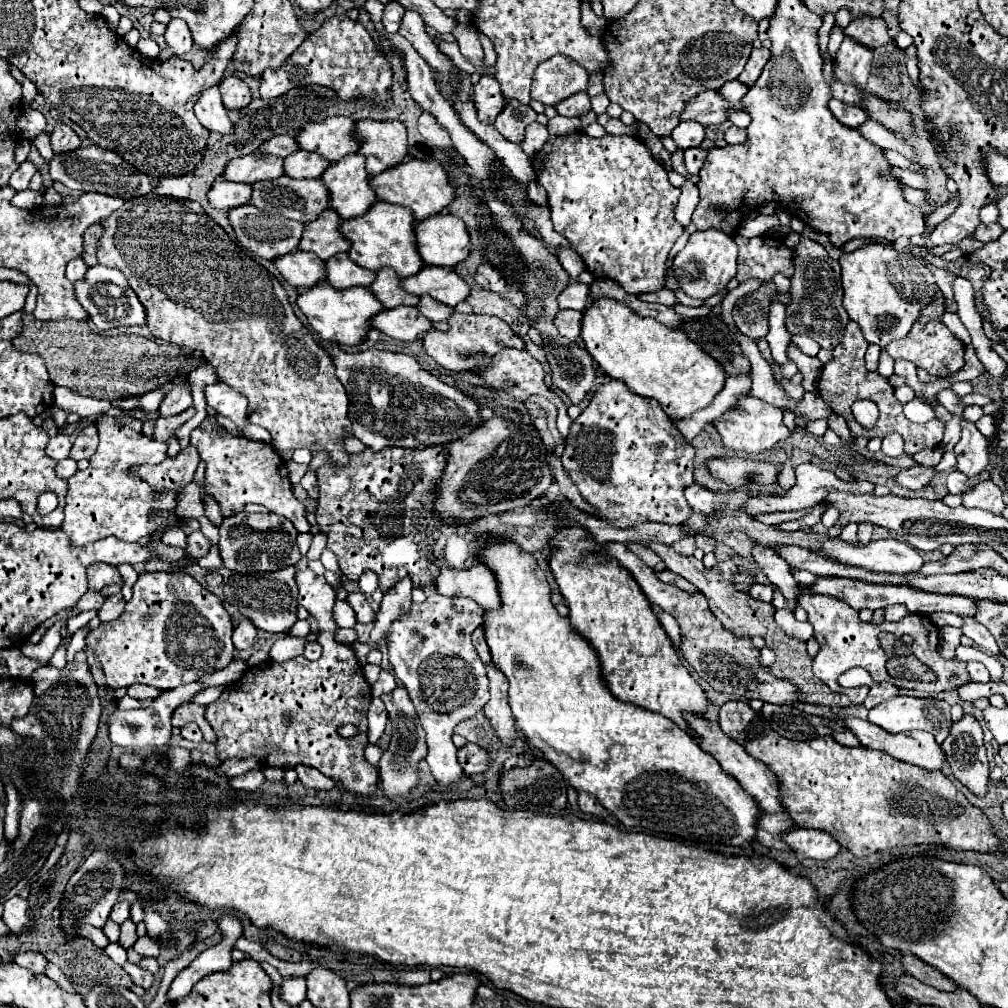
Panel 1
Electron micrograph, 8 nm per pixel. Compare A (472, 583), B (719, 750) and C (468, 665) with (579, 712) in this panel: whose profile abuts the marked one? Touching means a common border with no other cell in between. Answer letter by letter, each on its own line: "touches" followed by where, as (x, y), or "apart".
A: touches (496, 586)
B: touches (727, 773)
C: touches (482, 616)

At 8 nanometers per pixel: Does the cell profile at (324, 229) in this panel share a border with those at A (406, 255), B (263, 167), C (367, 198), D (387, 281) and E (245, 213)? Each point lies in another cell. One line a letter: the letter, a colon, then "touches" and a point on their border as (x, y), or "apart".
A: touches (344, 236)
B: apart
C: touches (336, 212)
D: apart
E: touches (301, 237)

